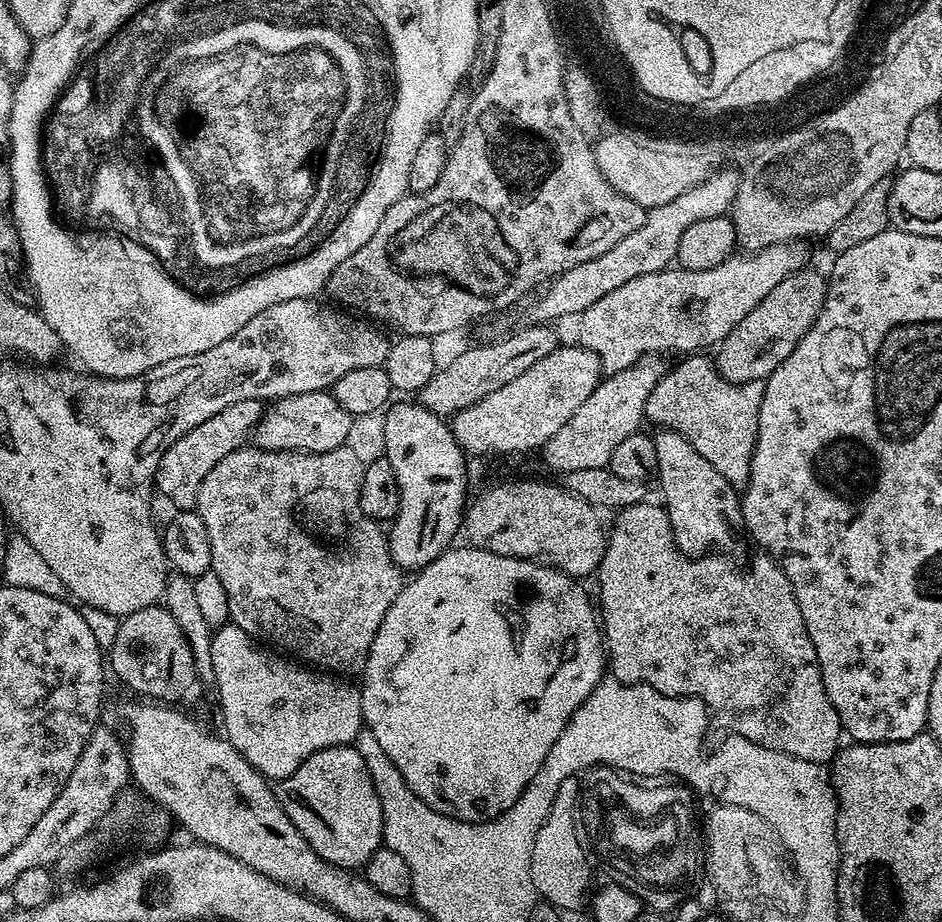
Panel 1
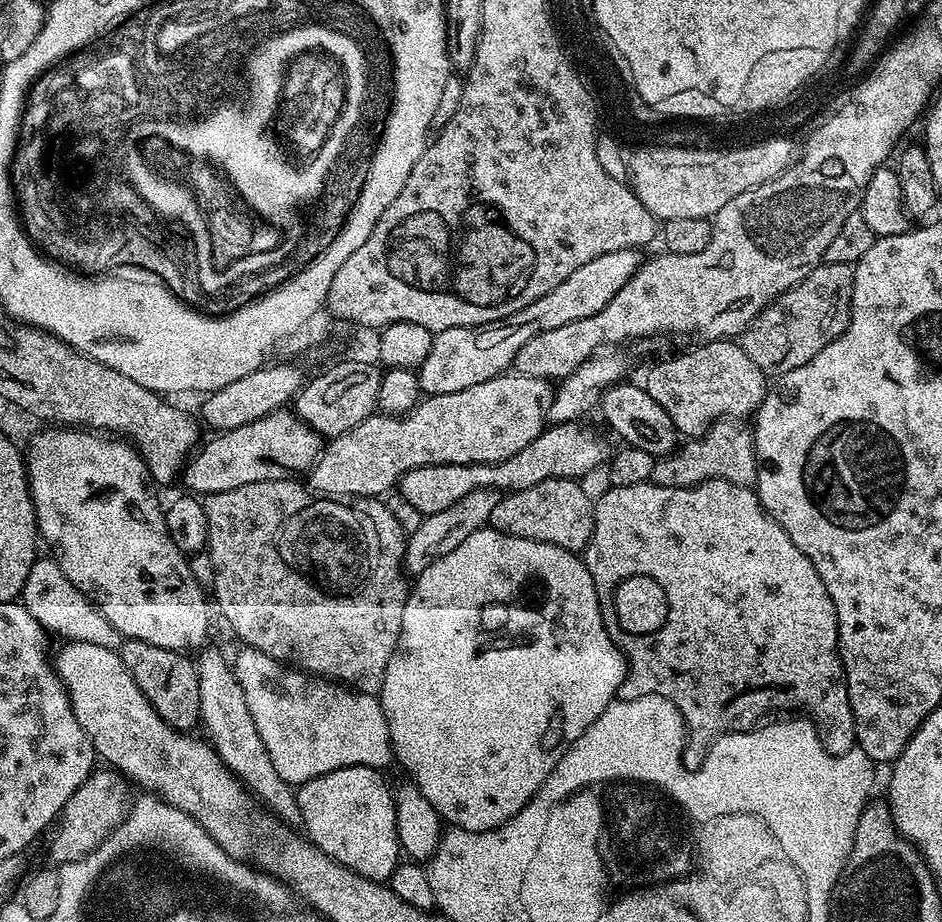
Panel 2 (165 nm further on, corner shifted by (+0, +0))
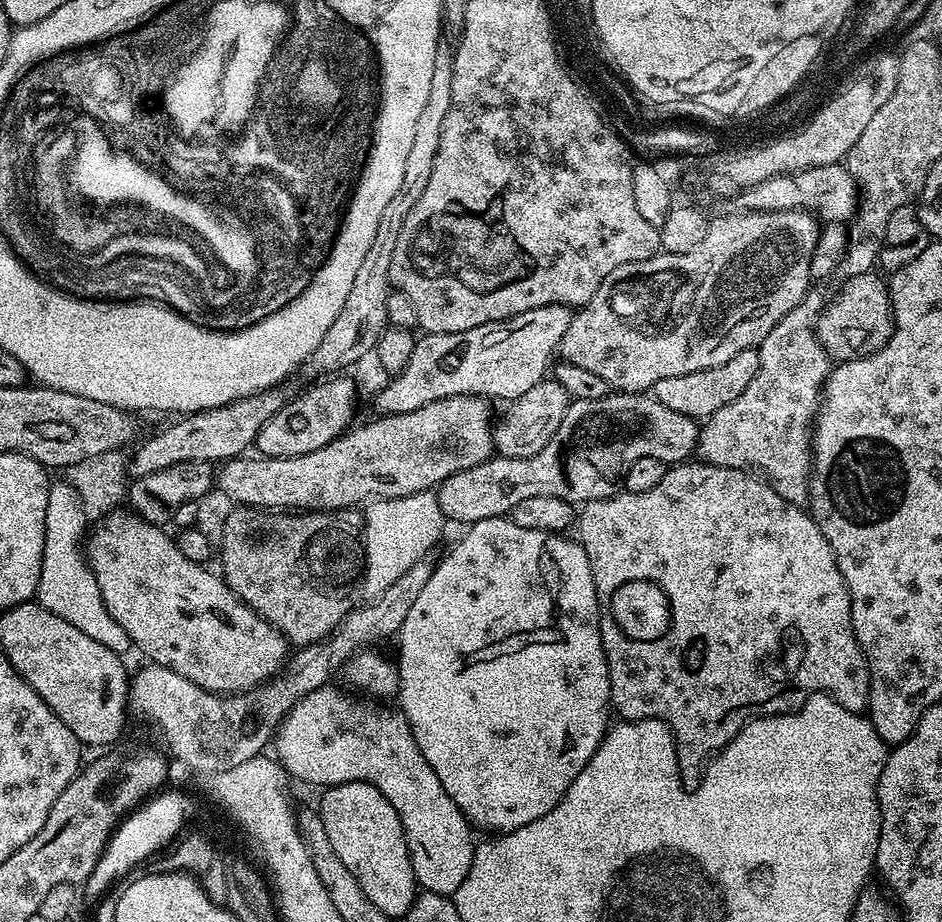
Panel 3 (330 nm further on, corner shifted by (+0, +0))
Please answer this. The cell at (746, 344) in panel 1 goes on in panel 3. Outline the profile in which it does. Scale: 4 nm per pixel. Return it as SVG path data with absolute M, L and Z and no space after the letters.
M875 271L863 272L857 276L849 276L843 281L844 285L836 292L836 300L829 299L825 303L816 323L816 337L821 346L827 351L833 361L843 362L855 360L857 356L869 356L888 341L892 336L892 300L888 296L888 286L883 275L876 276Z

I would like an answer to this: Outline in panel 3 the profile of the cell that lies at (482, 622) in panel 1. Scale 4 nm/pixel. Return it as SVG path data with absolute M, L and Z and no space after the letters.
M508 516L486 518L482 522L471 525L468 532L434 567L430 580L418 593L414 606L406 615L398 633L400 640L400 691L398 693L399 711L403 712L412 727L414 738L418 742L418 750L422 750L422 758L430 762L430 770L438 774L438 782L442 782L442 790L450 794L450 798L462 810L468 823L477 829L485 828L488 834L516 832L522 826L542 818L542 814L550 814L554 806L566 794L568 787L578 778L578 774L590 762L594 750L604 741L604 734L610 727L610 678L608 677L608 656L604 652L604 643L600 633L602 613L596 597L594 578L590 570L590 562L586 558L586 550L575 539L554 532L542 530L526 530L526 526L518 526Z

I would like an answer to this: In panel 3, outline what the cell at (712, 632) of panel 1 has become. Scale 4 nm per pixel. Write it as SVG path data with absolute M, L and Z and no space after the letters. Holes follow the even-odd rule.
M681 462L669 467L668 472L662 478L662 482L658 482L658 486L654 486L654 490L642 490L642 494L634 494L623 490L617 491L616 495L609 496L607 500L589 500L583 505L578 512L578 528L580 524L580 536L578 535L578 543L586 550L586 558L590 562L590 570L594 578L594 586L596 587L596 597L600 603L600 611L603 619L600 621L600 633L602 634L602 642L604 643L604 652L608 656L608 677L610 678L610 694L612 695L610 704L621 721L626 720L662 720L672 730L672 738L676 741L676 766L680 770L680 788L685 793L695 792L700 785L702 779L702 769L705 767L706 761L713 754L725 748L738 733L745 728L754 719L761 716L779 716L782 712L794 712L805 704L811 696L819 696L821 694L832 696L841 704L846 706L846 710L858 712L861 714L868 711L868 691L870 690L870 682L868 681L868 660L864 656L864 651L860 649L859 642L856 641L854 634L854 626L852 625L852 603L850 602L850 594L846 582L842 578L842 574L838 570L838 562L834 558L834 554L830 550L830 542L826 542L826 538L822 534L822 530L818 530L818 526L813 522L811 515L801 505L786 502L786 498L782 498L769 484L752 475L751 472L743 472L742 470L734 470L726 466L714 466L713 464L705 464L703 462ZM616 600L620 604L632 604L632 608L636 612L640 612L644 608L644 604L656 604L661 600L662 603L668 604L668 612L672 615L672 621L668 624L668 629L659 636L658 633L652 632L649 636L644 636L644 632L640 628L627 628L624 624L611 624L610 621L616 616Z

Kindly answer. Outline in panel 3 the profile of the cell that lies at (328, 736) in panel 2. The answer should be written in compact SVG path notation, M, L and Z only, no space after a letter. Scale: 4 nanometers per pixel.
M325 686L306 694L285 714L274 737L275 759L291 779L293 776L308 784L331 786L355 780L373 784L388 799L390 806L394 806L402 822L417 885L425 892L452 896L458 886L462 886L476 853L477 841L472 840L473 825L468 823L462 810L458 810L450 794L442 790L442 782L438 782L438 774L430 770L430 762L422 758L422 750L418 750L418 742L403 712L395 707L383 708L380 705L383 703L356 694L347 696L332 687Z

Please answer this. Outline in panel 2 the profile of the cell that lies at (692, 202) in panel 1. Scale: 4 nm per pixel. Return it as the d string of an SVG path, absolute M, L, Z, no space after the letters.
M634 248L602 254L602 258L586 262L586 266L578 266L578 270L574 270L566 282L558 282L550 294L542 294L542 298L530 302L530 306L510 314L505 320L479 324L477 328L451 328L435 333L430 354L426 354L418 369L421 389L429 396L454 394L466 390L466 386L478 386L478 382L507 373L518 350L538 334L598 314L598 310L602 310L638 271L642 263L640 255Z

